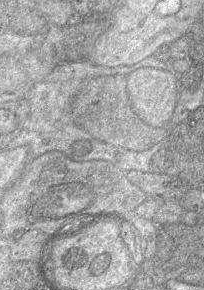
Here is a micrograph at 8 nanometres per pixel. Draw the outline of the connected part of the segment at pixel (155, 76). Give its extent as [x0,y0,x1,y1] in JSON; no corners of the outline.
[126,67,181,127]

